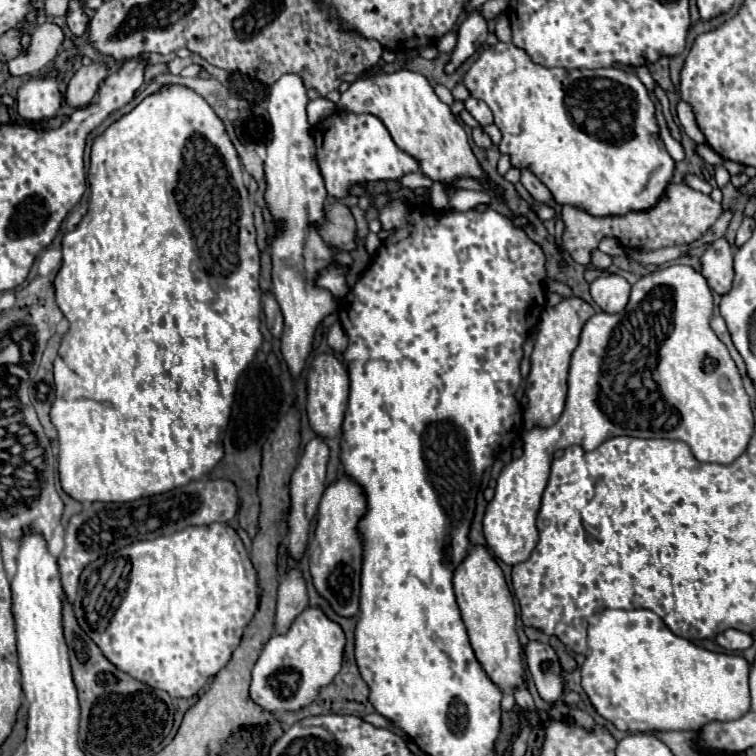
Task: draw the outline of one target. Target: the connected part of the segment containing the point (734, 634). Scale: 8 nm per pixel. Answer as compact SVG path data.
M727 629L725 633L721 633L717 639L715 639L723 649L727 651L745 651L753 645L753 637L749 633L743 633L743 631L737 631L737 629Z

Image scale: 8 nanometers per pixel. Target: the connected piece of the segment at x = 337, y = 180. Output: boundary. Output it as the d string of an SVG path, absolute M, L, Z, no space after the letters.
M335 111L313 129L313 137L317 147L317 163L325 179L325 187L329 195L337 199L343 199L347 195L347 189L353 183L377 181L377 179L399 179L405 173L419 169L419 161L409 153L401 151L393 143L387 127L375 115Z

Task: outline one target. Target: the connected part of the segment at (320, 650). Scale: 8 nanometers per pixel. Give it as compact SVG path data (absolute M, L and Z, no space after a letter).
M305 607L289 631L279 635L275 633L263 647L255 667L251 681L251 699L259 703L263 709L275 711L297 711L315 699L319 687L331 683L331 679L339 673L343 661L345 633L339 623L331 621L321 607Z

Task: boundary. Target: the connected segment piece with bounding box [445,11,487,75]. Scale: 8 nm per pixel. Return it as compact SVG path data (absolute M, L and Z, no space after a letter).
M473 11L467 15L467 19L457 29L457 45L445 63L445 73L453 73L461 63L465 63L483 43L487 37L487 23L479 15L479 11Z

